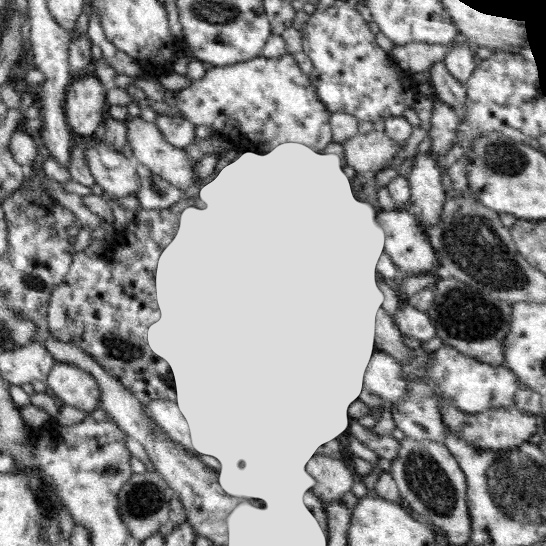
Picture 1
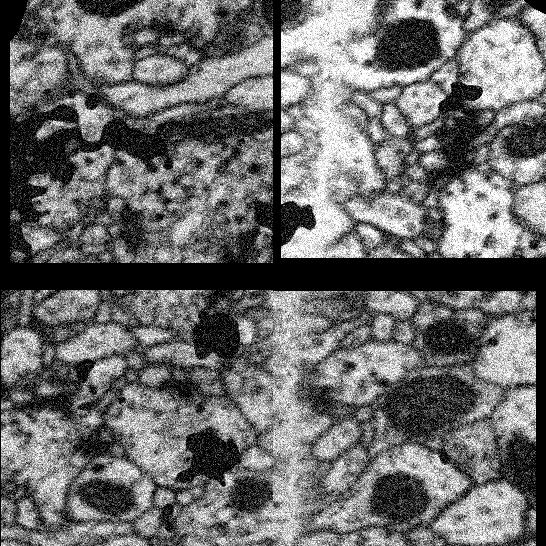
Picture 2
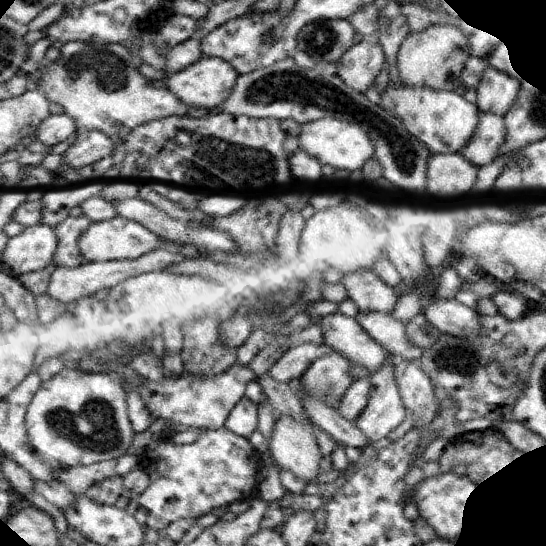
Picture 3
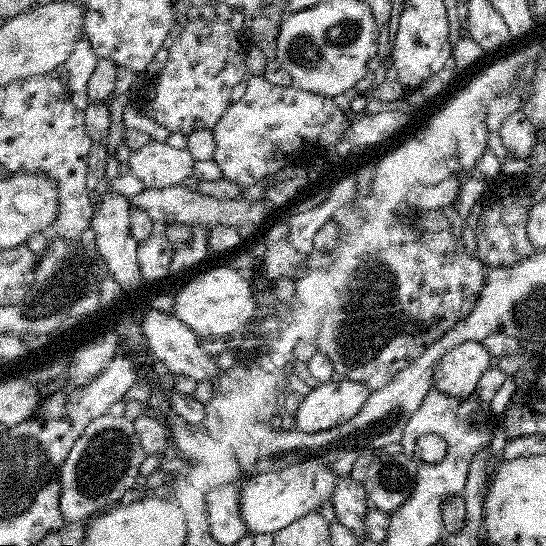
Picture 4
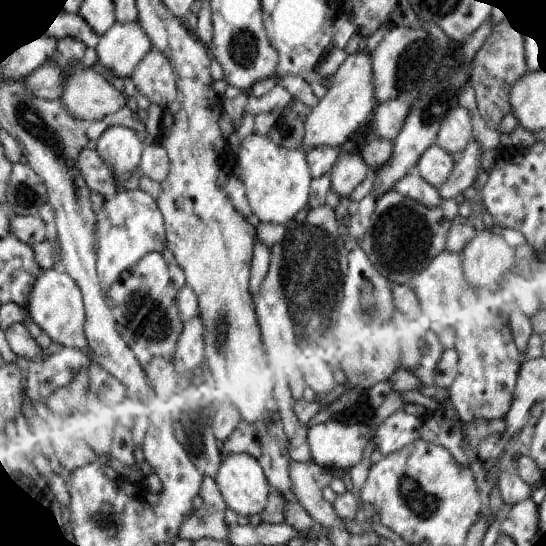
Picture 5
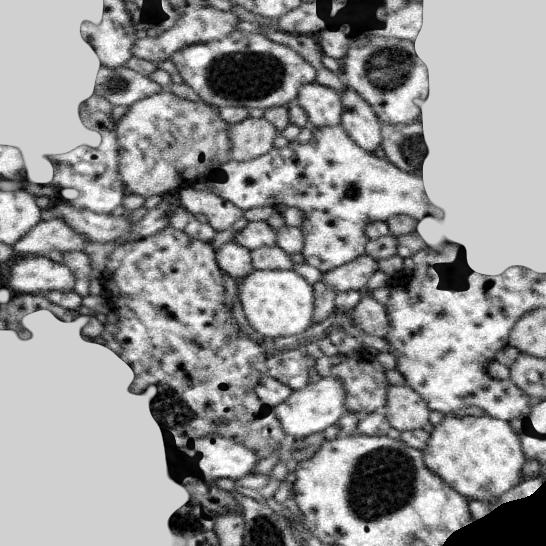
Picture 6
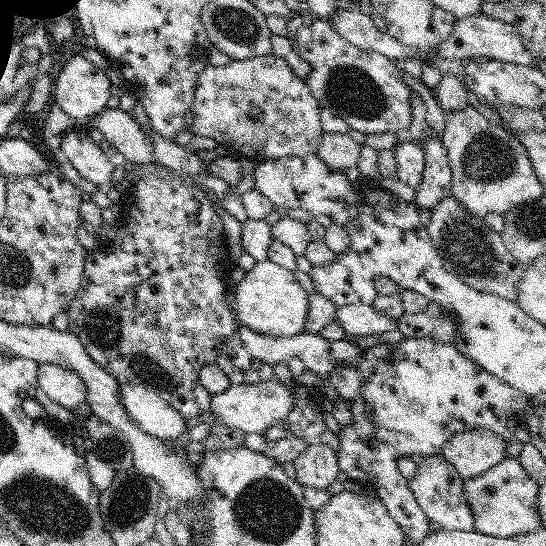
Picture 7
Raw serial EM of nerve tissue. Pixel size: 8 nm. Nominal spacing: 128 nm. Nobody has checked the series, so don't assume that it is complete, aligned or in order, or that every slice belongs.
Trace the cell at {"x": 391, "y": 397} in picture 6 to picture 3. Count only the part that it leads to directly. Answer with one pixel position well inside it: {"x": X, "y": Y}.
{"x": 449, "y": 176}

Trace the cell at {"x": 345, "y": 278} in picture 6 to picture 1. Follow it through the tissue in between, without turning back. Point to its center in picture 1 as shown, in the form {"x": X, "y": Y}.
{"x": 410, "y": 322}

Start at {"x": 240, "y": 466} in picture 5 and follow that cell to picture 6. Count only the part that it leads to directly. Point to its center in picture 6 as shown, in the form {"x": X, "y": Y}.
{"x": 7, "y": 214}

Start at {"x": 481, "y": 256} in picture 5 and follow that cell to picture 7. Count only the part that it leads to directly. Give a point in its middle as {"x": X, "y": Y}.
{"x": 338, "y": 151}

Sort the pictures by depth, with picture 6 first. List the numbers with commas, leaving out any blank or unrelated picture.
6, 7, 2, 1, 4, 3, 5

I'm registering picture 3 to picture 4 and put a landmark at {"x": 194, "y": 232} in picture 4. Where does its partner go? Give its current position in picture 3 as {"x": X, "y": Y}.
{"x": 303, "y": 356}

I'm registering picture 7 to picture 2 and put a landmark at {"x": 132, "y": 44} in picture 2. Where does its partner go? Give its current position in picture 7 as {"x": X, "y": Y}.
{"x": 29, "y": 394}

